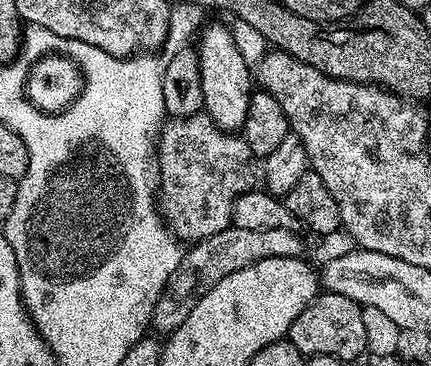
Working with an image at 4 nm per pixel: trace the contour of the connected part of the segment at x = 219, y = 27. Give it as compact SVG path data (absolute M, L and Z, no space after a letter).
M208 24L200 32L196 48L200 60L203 111L224 132L239 133L246 122L246 109L254 91L254 72L235 45L235 34L227 24Z

